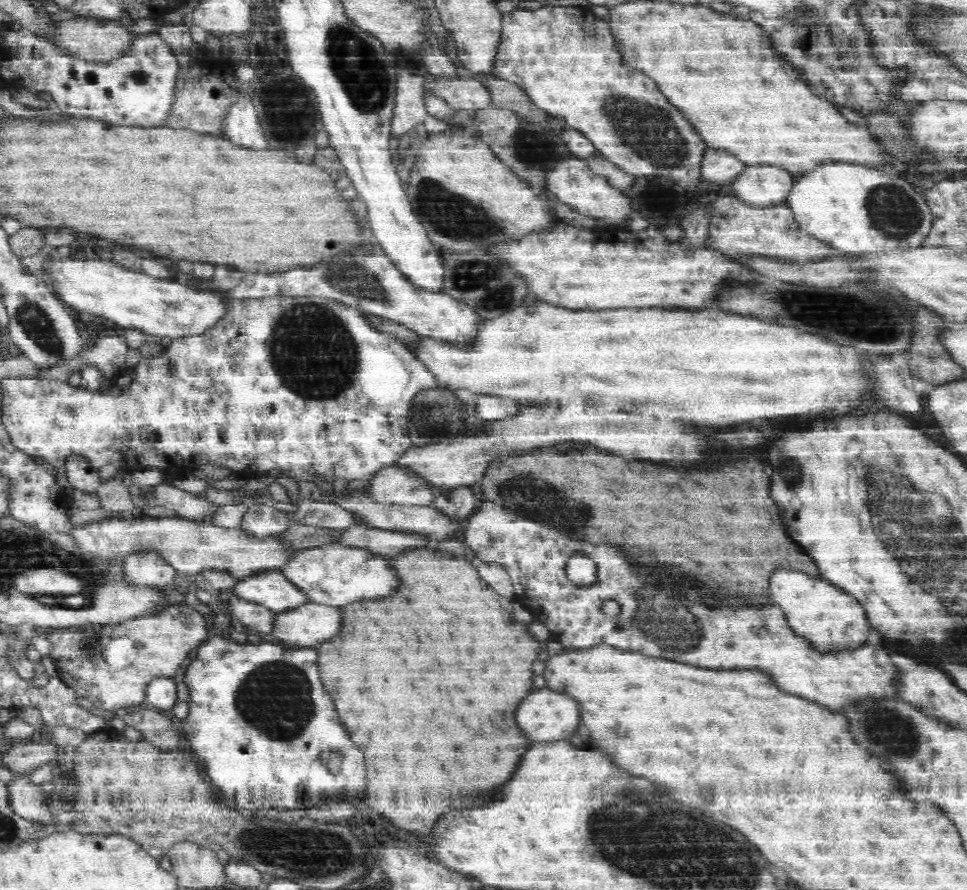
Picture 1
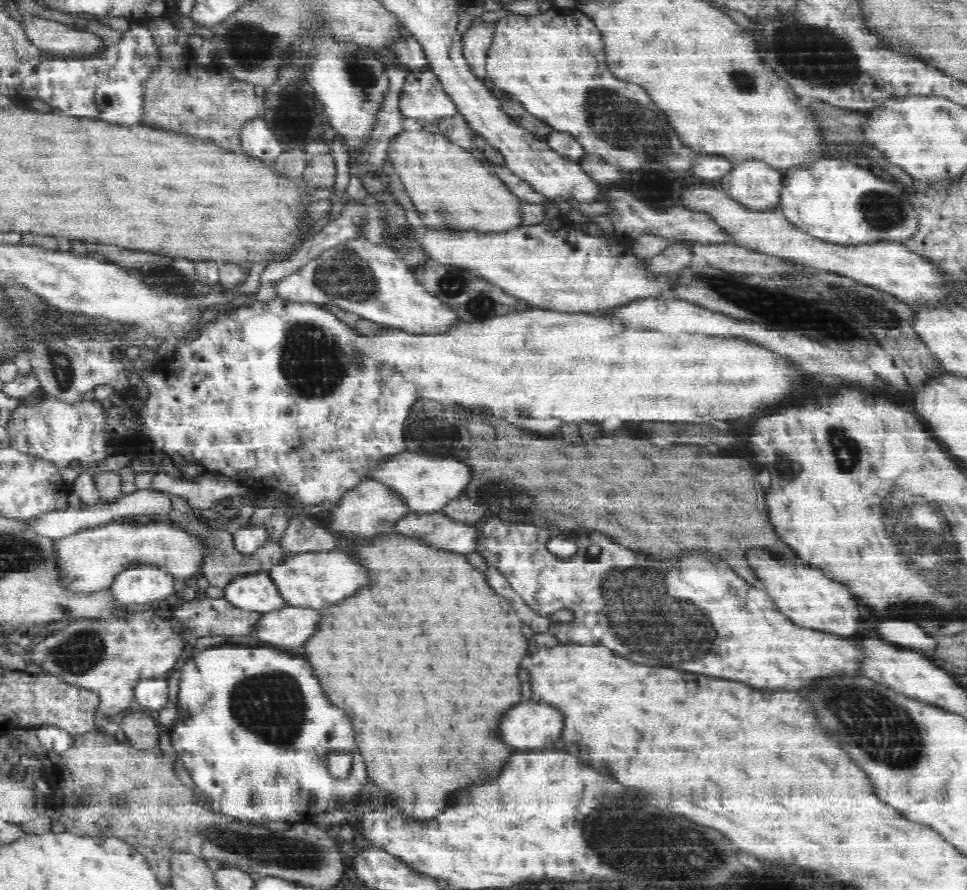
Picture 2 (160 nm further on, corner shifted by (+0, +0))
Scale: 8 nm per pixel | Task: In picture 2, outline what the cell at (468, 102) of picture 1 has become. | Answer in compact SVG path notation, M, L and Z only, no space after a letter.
M432 69L410 71L403 88L400 110L422 126L437 124L440 116L459 114L457 104L445 92L440 79Z

